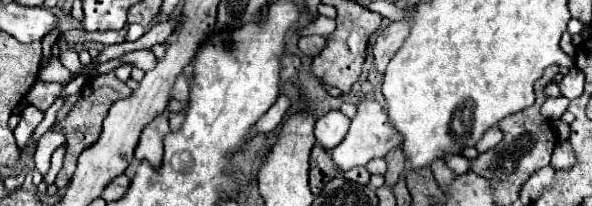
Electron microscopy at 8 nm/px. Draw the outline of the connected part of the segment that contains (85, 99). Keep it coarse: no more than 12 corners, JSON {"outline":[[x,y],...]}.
{"outline":[[114,71],[94,75],[66,119],[52,125],[66,137],[56,187],[64,189],[78,155],[98,141],[102,119],[128,87]]}

